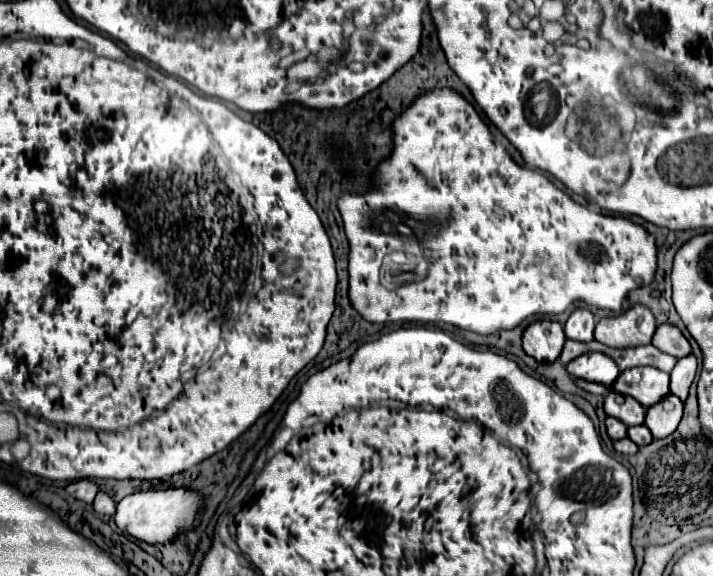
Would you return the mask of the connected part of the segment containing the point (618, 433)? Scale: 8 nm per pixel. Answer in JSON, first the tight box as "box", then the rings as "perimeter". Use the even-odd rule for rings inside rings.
{"box":[605,418,627,440],"perimeter":[[[607,418],[605,426],[607,426],[607,434],[611,440],[619,440],[619,438],[627,436],[627,426],[615,418]]]}

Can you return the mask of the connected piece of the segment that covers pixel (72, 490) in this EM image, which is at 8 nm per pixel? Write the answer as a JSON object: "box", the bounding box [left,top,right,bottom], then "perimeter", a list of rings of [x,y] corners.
{"box":[67,480,99,504],"perimeter":[[[77,480],[77,482],[67,484],[67,490],[69,490],[69,494],[71,494],[73,498],[91,504],[93,498],[95,498],[95,494],[99,492],[99,486],[97,486],[93,480]]]}

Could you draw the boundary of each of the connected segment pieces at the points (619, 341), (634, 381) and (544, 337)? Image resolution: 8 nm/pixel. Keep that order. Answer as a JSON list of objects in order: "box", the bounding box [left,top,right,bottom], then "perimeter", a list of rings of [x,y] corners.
[{"box":[595,306,655,348],"perimeter":[[[631,306],[627,312],[603,318],[595,326],[595,340],[611,348],[631,348],[651,344],[655,318],[645,306]]]},{"box":[613,366,669,408],"perimeter":[[[651,366],[645,368],[631,368],[621,372],[613,390],[625,396],[635,398],[643,408],[657,404],[661,398],[669,396],[669,374],[655,370]]]},{"box":[523,322,565,364],"perimeter":[[[535,322],[523,334],[523,350],[541,364],[555,362],[563,350],[563,344],[565,332],[559,322]]]}]

